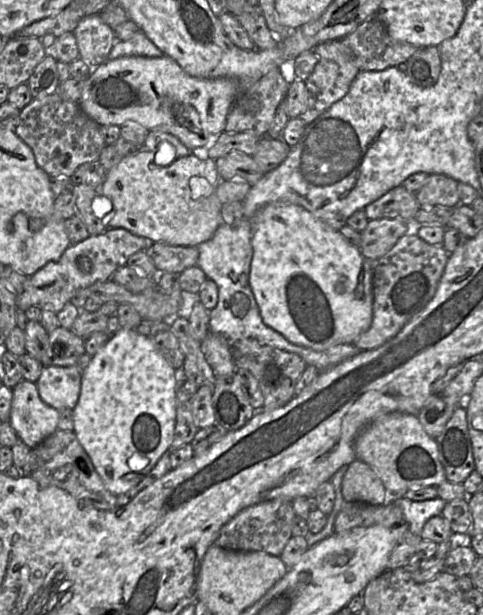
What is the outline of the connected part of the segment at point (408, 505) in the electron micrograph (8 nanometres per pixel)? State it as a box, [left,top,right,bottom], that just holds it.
[390,495,447,536]

